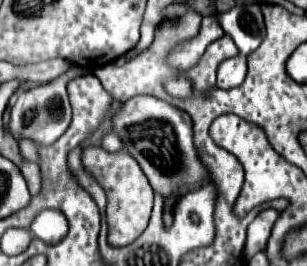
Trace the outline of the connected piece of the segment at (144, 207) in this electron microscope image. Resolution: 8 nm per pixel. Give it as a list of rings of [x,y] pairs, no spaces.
[[[85,146],[81,152],[83,168],[103,186],[107,194],[107,242],[111,246],[125,246],[131,244],[145,228],[151,216],[151,192],[149,192],[149,180],[141,172],[139,164],[125,152],[107,152],[101,147]]]

